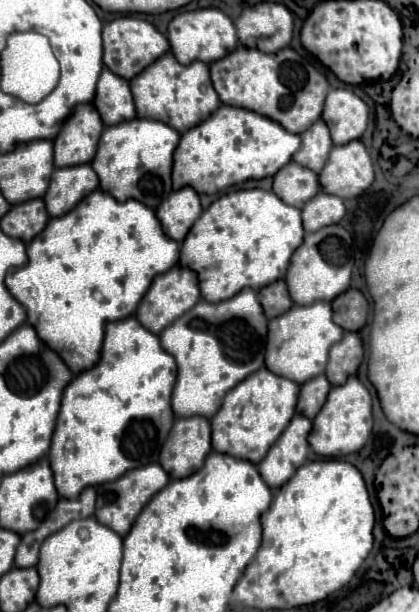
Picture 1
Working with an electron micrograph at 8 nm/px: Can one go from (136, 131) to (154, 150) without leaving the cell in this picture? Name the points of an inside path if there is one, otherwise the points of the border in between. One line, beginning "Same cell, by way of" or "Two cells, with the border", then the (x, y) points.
Same cell, by way of (138, 144)

